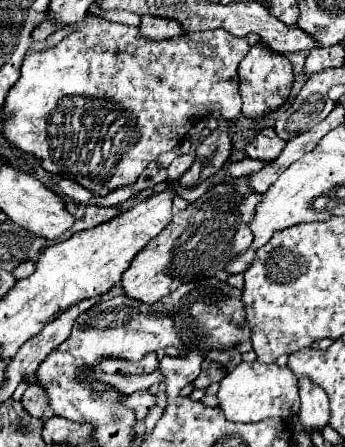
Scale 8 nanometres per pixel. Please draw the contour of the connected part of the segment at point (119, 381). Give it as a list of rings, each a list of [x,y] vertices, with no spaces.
[[[155,369],[153,373],[143,373],[143,375],[107,375],[103,371],[97,371],[97,377],[113,387],[119,387],[119,391],[131,395],[135,391],[149,389],[155,383],[163,383],[163,371]]]

